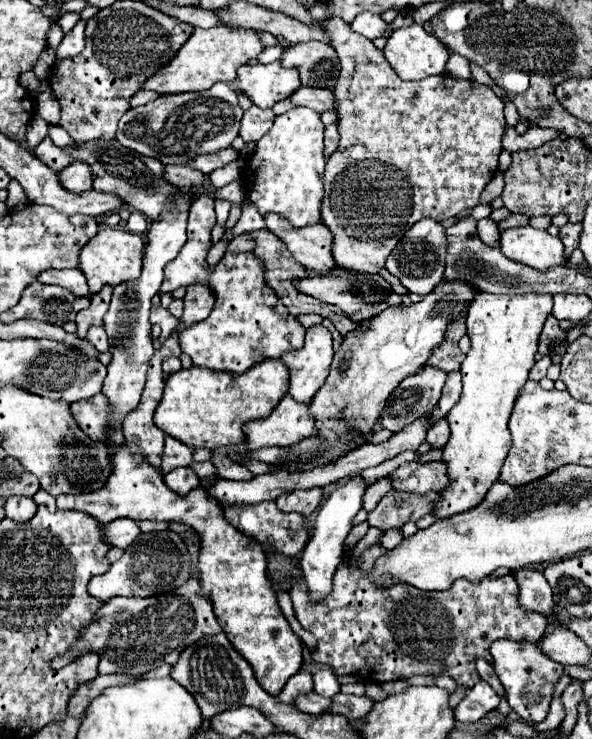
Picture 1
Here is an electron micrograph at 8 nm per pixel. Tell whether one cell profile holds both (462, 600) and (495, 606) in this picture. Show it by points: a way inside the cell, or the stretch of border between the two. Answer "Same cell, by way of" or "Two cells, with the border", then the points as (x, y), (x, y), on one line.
Same cell, by way of (477, 610)

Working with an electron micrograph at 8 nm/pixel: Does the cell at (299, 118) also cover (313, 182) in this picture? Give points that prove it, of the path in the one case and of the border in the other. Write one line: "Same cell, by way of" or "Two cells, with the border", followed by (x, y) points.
Same cell, by way of (303, 150)

